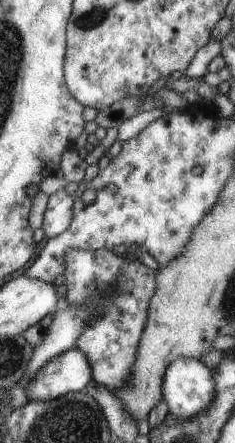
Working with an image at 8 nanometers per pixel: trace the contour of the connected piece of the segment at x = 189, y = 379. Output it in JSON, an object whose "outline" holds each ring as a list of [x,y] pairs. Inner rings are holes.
{"outline":[[[176,358],[165,371],[161,388],[169,413],[175,418],[196,417],[216,398],[213,372],[194,358]]]}

